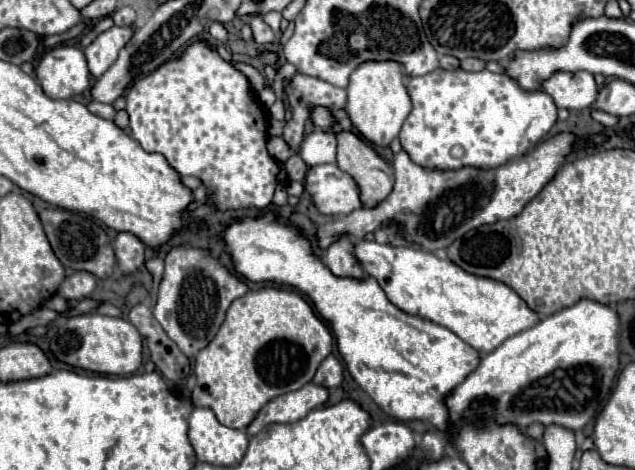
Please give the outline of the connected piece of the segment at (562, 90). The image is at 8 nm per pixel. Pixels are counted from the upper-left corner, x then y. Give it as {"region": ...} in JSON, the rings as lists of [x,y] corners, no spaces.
{"region":[[[557,72],[543,82],[543,90],[555,100],[557,108],[583,110],[593,106],[597,84],[591,72]]]}

